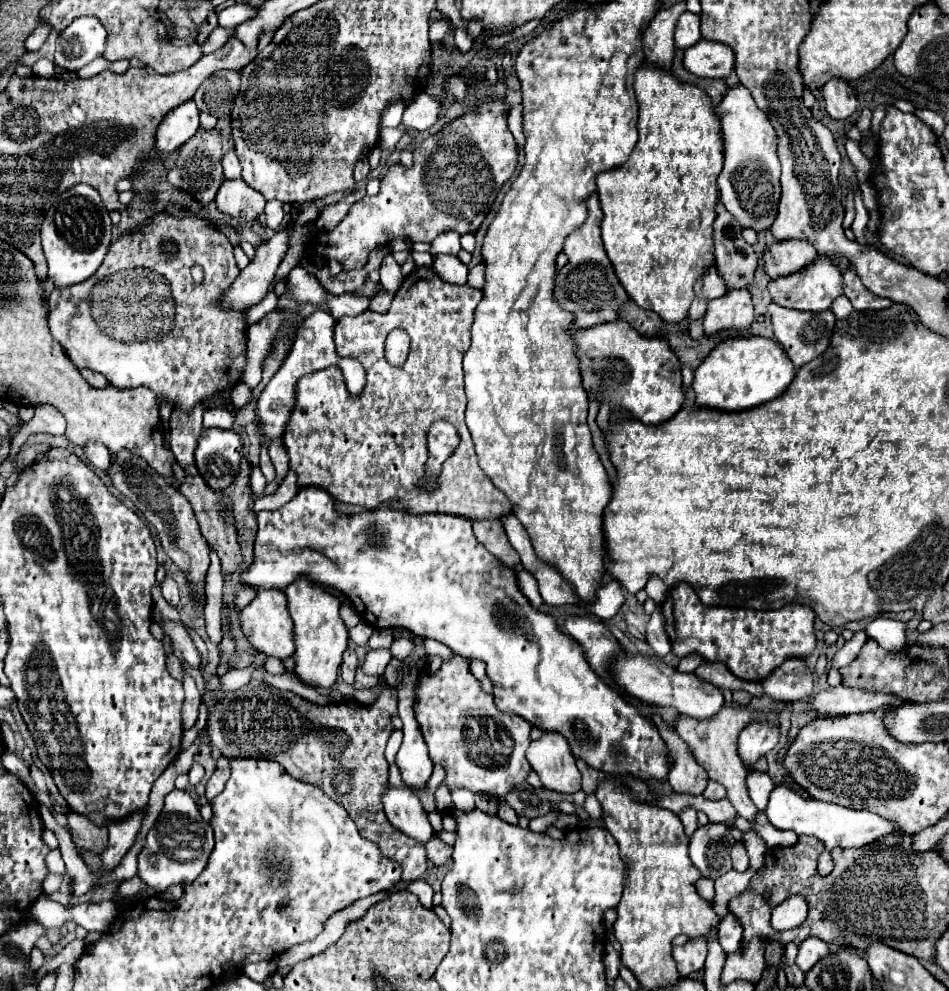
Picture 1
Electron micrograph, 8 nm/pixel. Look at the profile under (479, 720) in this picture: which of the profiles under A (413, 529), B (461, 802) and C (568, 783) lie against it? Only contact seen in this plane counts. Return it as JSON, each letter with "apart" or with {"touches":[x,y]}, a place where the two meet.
{"A":{"touches":[510,712]},"B":{"touches":[465,789]},"C":{"touches":[527,756]}}

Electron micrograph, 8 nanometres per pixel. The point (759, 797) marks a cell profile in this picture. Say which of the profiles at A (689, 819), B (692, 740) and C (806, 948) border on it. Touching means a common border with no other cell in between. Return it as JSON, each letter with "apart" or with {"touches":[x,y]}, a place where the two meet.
{"A":"apart","B":{"touches":[748,793]},"C":"apart"}

